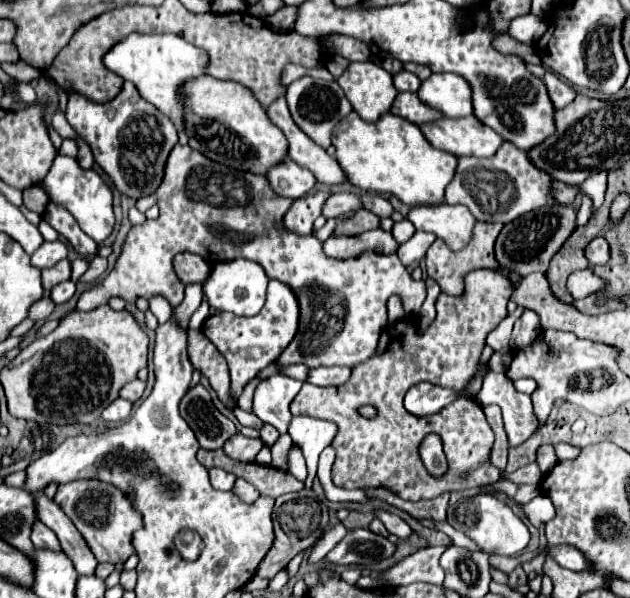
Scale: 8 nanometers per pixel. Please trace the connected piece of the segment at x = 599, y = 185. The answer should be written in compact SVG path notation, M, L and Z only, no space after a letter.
M598 171L598 173L592 173L582 185L580 189L584 189L592 201L594 201L594 207L592 211L596 211L596 207L600 207L600 203L604 201L604 193L606 193L606 171Z

